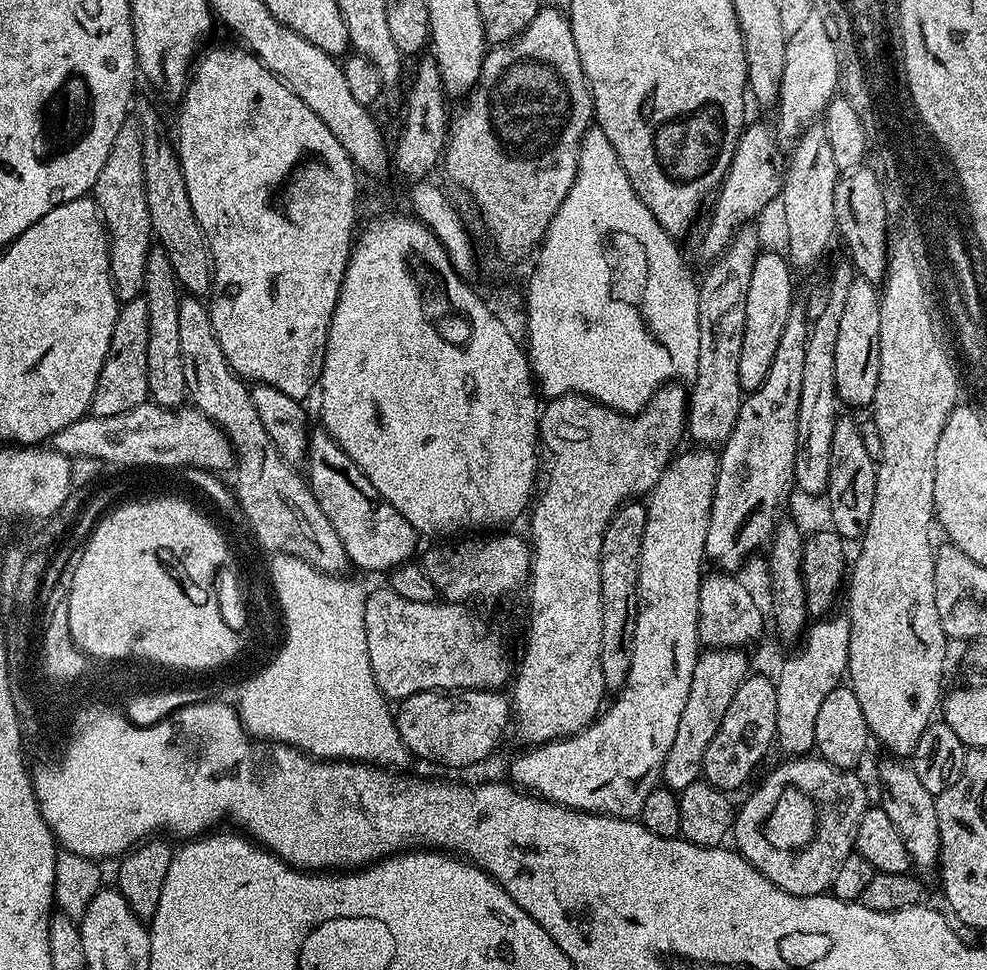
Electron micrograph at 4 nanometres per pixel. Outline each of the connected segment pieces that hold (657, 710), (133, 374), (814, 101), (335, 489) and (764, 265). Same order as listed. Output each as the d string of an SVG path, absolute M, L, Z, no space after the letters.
M704 446L695 450L697 452L681 451L669 463L646 500L646 530L642 534L640 573L636 583L638 607L634 612L630 637L632 657L628 677L617 695L620 697L612 705L609 703L592 725L578 734L567 736L565 740L551 740L549 744L529 747L521 756L514 757L508 772L515 787L531 790L545 800L576 808L580 812L636 818L646 798L650 798L652 791L661 783L664 759L670 750L670 742L674 742L674 734L678 734L678 718L682 718L686 694L690 694L690 678L694 678L694 666L702 651L698 634L698 598L702 579L700 563L706 560L704 547L716 489L718 456Z
M144 299L123 301L114 322L114 334L110 334L110 350L106 354L102 374L98 374L98 386L90 409L92 416L120 415L149 399L146 378L146 345L149 339L150 310Z
M814 22L805 24L796 33L784 63L780 99L776 112L776 128L784 136L799 137L805 130L813 127L816 115L827 109L830 101L837 95L836 83L842 80L841 53L837 52L825 27Z
M317 430L309 435L307 464L308 487L312 489L318 506L322 506L322 514L326 514L326 518L330 518L349 561L353 565L357 564L358 567L365 568L368 572L388 574L392 569L415 557L412 555L416 552L416 539L418 539L416 529L410 526L410 522L406 518L402 518L402 514L398 514L398 510L394 510L394 506L390 506L390 502L386 502L386 498L382 498L382 494L378 494L378 490L374 490L374 482L370 482L370 478L366 478L366 474L359 466L336 445L335 438L329 432Z
M761 251L754 264L754 274L750 274L750 290L746 290L746 322L742 338L742 354L738 354L738 382L745 393L758 390L774 362L774 352L778 350L778 340L786 326L794 297L792 297L793 269L787 255Z

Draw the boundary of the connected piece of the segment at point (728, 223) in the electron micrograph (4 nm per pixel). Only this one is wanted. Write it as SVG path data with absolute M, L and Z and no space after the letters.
M749 123L740 135L730 170L724 175L724 183L715 193L716 205L708 216L708 225L700 236L700 252L707 258L715 258L731 244L741 228L782 192L782 164L780 168L780 140L768 124Z

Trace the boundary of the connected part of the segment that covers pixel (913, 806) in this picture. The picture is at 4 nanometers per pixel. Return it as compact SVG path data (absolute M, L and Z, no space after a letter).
M892 758L896 760L884 760L880 764L880 784L884 787L884 800L882 806L886 810L886 814L890 814L890 822L894 822L894 826L898 830L898 834L902 838L902 842L906 846L908 855L912 857L917 865L928 868L937 863L940 859L940 831L938 830L938 810L936 809L936 796L930 790L926 790L926 786L922 786L922 782L918 778L918 774L913 770L911 763L902 761L900 758Z

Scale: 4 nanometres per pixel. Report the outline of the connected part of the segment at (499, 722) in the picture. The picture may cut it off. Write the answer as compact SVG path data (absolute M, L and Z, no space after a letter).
M441 690L438 692L419 692L399 701L395 709L396 725L402 742L413 757L433 760L436 764L445 764L448 768L468 768L471 764L480 764L500 744L504 731L509 731L513 719L509 697L500 690Z

